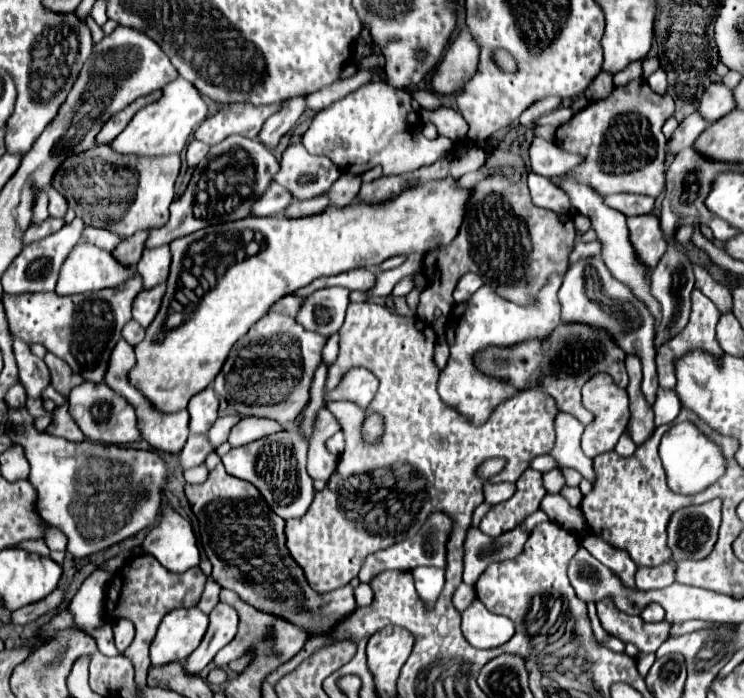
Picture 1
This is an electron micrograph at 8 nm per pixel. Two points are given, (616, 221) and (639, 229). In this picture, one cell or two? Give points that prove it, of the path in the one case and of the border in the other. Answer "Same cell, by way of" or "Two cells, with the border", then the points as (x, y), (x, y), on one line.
Two cells, with the border (627, 217), (628, 230), (630, 231), (630, 240), (634, 245), (635, 253), (638, 253), (641, 263), (644, 263), (646, 266), (649, 266), (652, 270)

